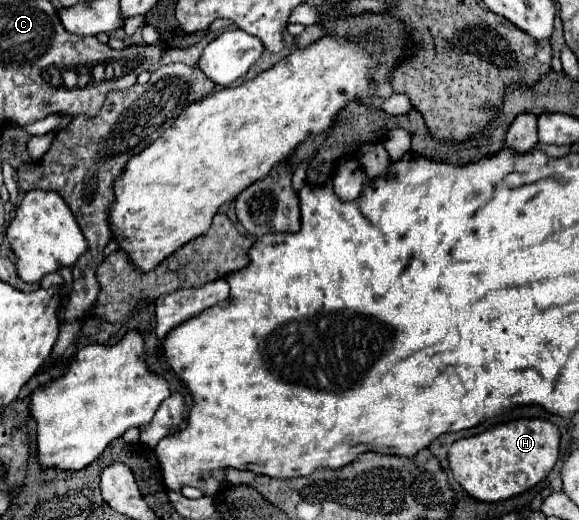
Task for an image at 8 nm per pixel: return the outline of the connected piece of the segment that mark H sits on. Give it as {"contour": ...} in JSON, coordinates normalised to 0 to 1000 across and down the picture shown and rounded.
{"contour":[[[888,808],[860,815],[832,835],[798,842],[774,865],[781,915],[829,965],[864,965],[929,933],[964,885],[967,831],[946,808]]]}

